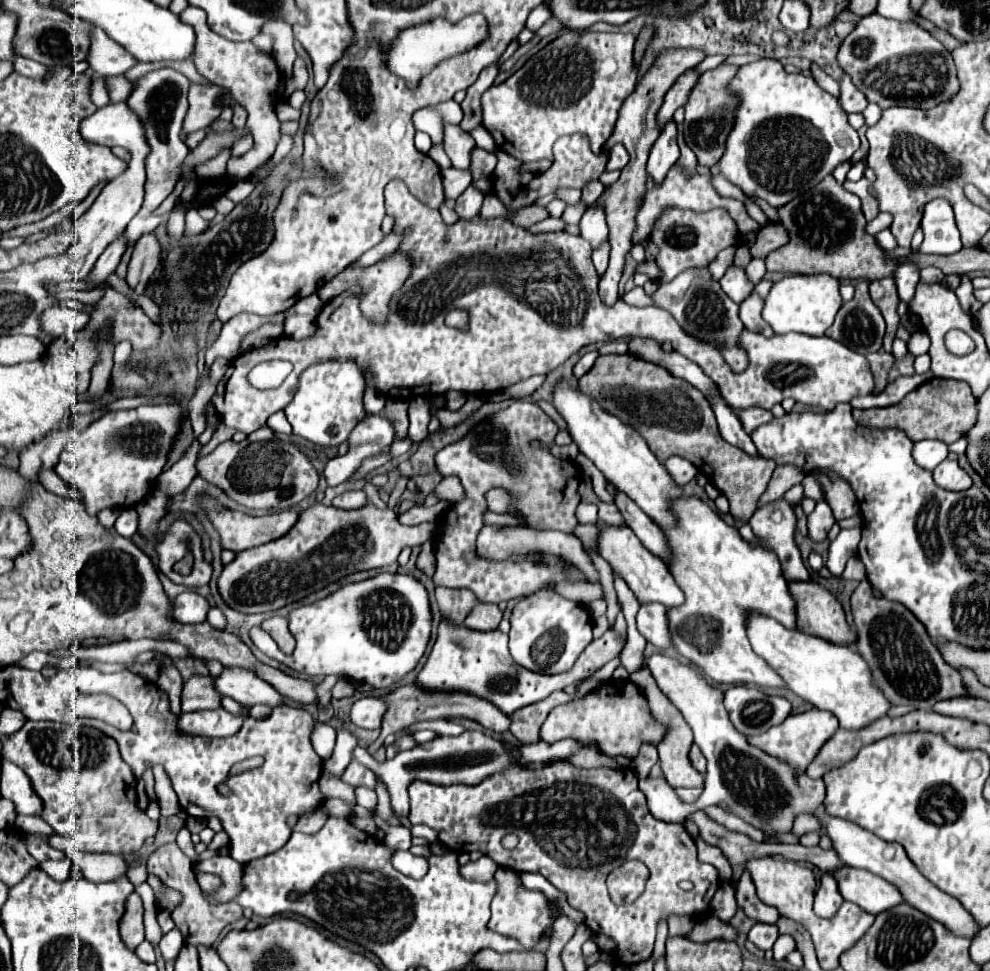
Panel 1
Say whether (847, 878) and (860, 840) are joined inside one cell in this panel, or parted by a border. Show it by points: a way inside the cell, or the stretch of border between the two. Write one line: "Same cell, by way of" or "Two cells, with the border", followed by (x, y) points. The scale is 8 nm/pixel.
Two cells, with the border (845, 866), (870, 871), (870, 873), (874, 873), (874, 875), (878, 875), (878, 877), (893, 883), (902, 892), (902, 895), (905, 896), (906, 904)

